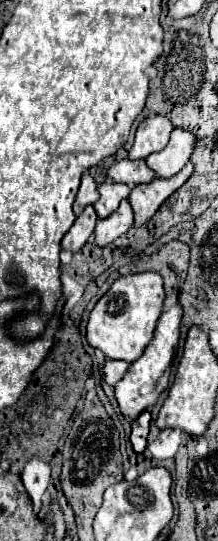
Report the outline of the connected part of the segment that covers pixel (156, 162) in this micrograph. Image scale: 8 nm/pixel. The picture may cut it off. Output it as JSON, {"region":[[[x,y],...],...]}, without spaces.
{"region":[[[175,128],[169,144],[161,152],[151,154],[145,162],[159,178],[171,178],[189,162],[195,148],[195,140],[197,138],[193,132]]]}

